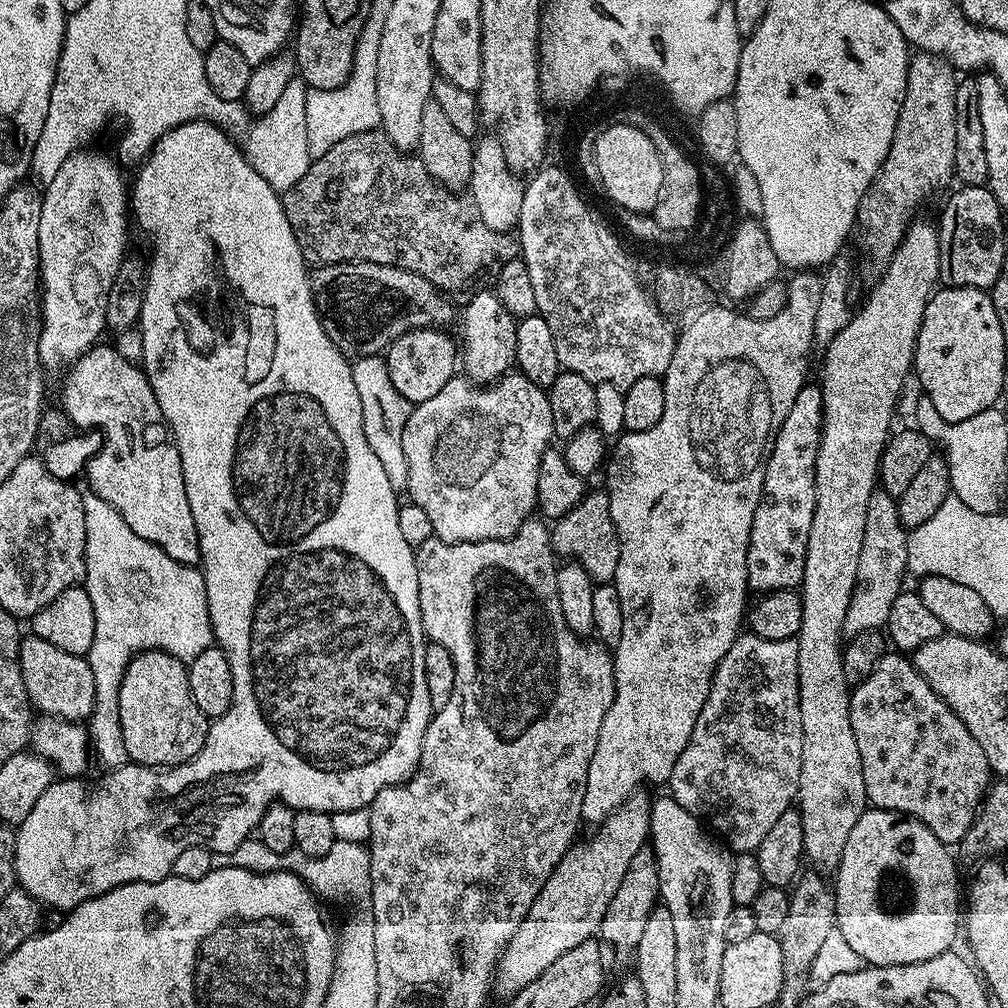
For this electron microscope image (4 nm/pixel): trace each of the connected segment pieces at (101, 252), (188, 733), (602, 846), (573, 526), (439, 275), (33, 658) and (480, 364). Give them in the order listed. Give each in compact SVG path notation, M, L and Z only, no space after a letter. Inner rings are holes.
M81 150L74 153L66 162L62 162L62 167L54 178L50 178L43 185L40 201L42 202L42 214L38 218L38 258L40 259L40 287L42 295L38 300L38 315L40 317L40 337L38 338L38 354L40 355L40 367L44 369L49 377L59 377L67 373L74 361L82 354L86 354L99 340L100 335L106 332L106 306L108 305L108 295L116 281L116 275L120 269L120 264L126 258L124 252L128 248L128 224L130 228L130 184L124 181L124 172L108 156L103 156L100 152L88 152Z
M139 652L126 666L122 686L118 690L118 714L122 718L122 738L126 742L128 759L134 764L145 764L147 768L175 768L184 764L202 750L208 733L209 721L198 710L190 694L190 682L185 661L165 652Z
M634 794L621 808L609 814L604 823L593 831L596 833L589 838L588 844L573 843L550 874L550 878L546 878L546 886L542 886L534 906L530 906L527 918L522 922L522 926L518 926L514 938L506 945L504 953L496 963L495 991L505 992L505 997L508 998L515 996L526 986L530 986L530 982L534 982L534 978L538 978L542 970L546 970L558 958L562 958L566 950L574 950L574 946L593 939L599 933L600 923L606 914L606 906L610 906L610 898L614 898L614 894L618 891L618 886L626 874L626 866L630 866L630 858L634 858L634 854L638 854L650 840L652 827L650 800L649 797L640 795L644 794Z
M589 491L566 515L559 517L551 525L552 551L557 557L573 564L580 564L582 570L596 584L610 584L616 579L618 570L618 554L620 539L614 526L614 518L610 518L610 498L607 491Z
M375 130L366 133L354 134L352 137L344 138L336 145L331 146L322 157L318 157L311 161L309 169L290 190L283 193L284 213L286 214L286 222L290 222L290 230L294 230L294 238L298 242L298 246L302 250L305 261L309 265L323 266L325 264L351 264L359 262L362 264L385 264L386 266L394 266L402 270L410 270L414 274L418 274L422 278L426 278L432 283L439 292L443 292L449 298L467 297L483 280L491 281L493 277L500 273L502 266L506 266L506 262L517 259L520 256L520 238L519 235L512 232L499 232L498 230L490 230L490 226L486 226L486 222L482 222L482 218L478 214L476 205L471 199L462 197L451 188L444 188L439 182L432 177L426 170L426 166L420 161L419 155L409 154L398 150L390 142L390 138L383 130Z
M31 634L25 635L20 642L20 669L22 682L26 686L26 694L37 713L48 718L63 718L69 722L84 722L94 710L94 674L90 671L87 659L74 654L66 654L66 650L58 650L46 638L38 638Z
M476 290L467 297L464 308L464 344L462 340L462 372L474 384L493 384L515 365L517 317L502 306L495 291Z

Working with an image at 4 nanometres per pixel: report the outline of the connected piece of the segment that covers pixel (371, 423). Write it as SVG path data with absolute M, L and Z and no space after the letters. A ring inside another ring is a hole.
M383 355L359 357L352 364L352 373L358 399L362 402L362 430L366 434L366 442L370 442L370 450L374 450L378 462L382 462L392 489L398 494L403 493L408 486L408 467L406 454L402 451L402 430L406 430L406 422L414 405L394 390L388 373L388 361Z

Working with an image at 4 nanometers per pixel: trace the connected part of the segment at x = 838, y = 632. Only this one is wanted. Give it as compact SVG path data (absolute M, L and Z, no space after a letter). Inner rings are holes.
M917 219L915 222L909 224L908 232L904 235L904 241L898 246L898 250L894 255L892 255L892 261L888 264L888 267L884 269L882 275L879 277L880 280L872 288L872 293L868 296L868 301L865 302L861 308L857 307L853 311L850 322L846 322L846 326L842 326L842 330L838 330L838 334L834 336L832 341L827 344L823 349L824 352L824 384L822 383L822 391L824 393L824 417L822 418L822 430L820 431L820 445L818 446L818 458L816 459L816 469L814 470L814 482L816 483L816 505L814 506L814 522L810 526L810 542L806 546L806 566L804 567L804 578L802 581L802 587L799 589L800 601L802 602L802 626L800 627L800 635L798 637L798 698L800 699L800 713L802 714L802 774L800 775L800 795L798 797L798 811L800 817L802 818L802 838L804 839L804 854L807 860L807 863L812 863L813 869L819 870L824 874L835 873L836 870L840 867L840 859L842 858L842 850L846 850L846 838L850 838L850 830L854 830L855 824L858 822L858 818L862 818L862 814L869 807L868 795L866 794L866 782L862 778L862 758L858 754L858 742L854 742L854 726L850 726L850 702L848 697L850 695L850 685L846 674L842 670L842 658L844 657L844 649L842 647L842 639L845 635L844 630L844 619L846 618L846 610L850 606L850 598L854 594L854 586L856 585L856 579L858 578L858 558L862 558L862 537L866 534L866 506L870 506L870 498L872 497L873 492L877 491L878 488L878 477L880 474L880 459L884 453L884 447L888 444L888 438L890 433L893 431L894 425L892 425L892 415L896 412L896 403L900 400L900 391L904 388L904 383L907 382L908 376L910 380L910 373L914 368L914 361L916 358L916 339L918 338L918 330L922 326L922 318L926 314L926 306L928 305L928 300L932 296L932 293L936 291L938 285L940 284L940 233L938 231L937 225L935 223L927 224L926 221Z

